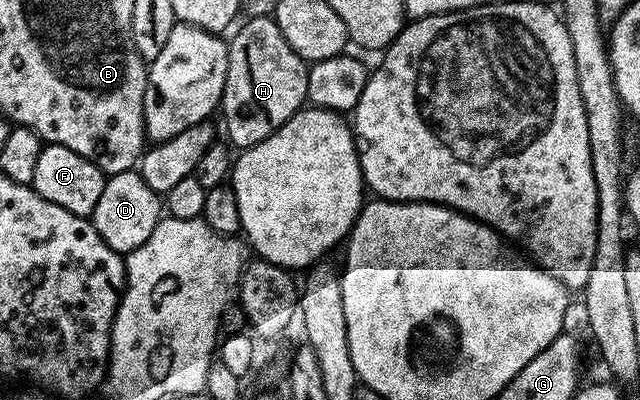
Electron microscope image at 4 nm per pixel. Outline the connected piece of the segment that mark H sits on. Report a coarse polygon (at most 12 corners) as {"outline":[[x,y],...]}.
{"outline":[[271,16],[228,41],[227,140],[262,143],[308,101],[309,66]]}

